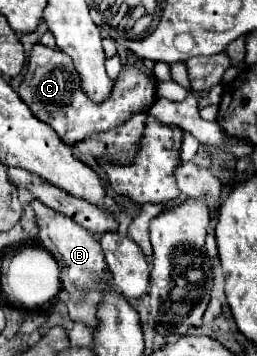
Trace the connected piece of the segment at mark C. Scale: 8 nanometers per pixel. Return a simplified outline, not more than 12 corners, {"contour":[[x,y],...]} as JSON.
{"contour":[[33,45],[19,97],[75,147],[157,97],[125,65],[95,105],[61,49]]}

